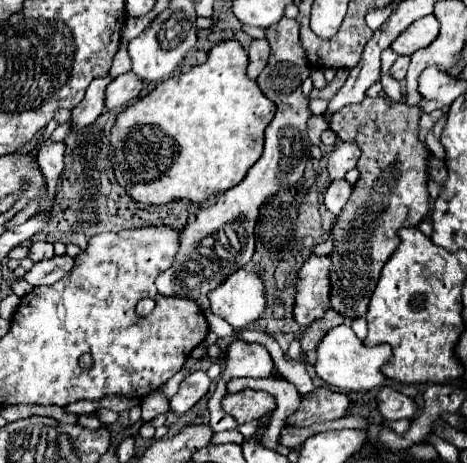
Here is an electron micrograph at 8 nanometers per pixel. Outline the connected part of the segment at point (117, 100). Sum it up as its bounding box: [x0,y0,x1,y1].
[106,71,142,113]

